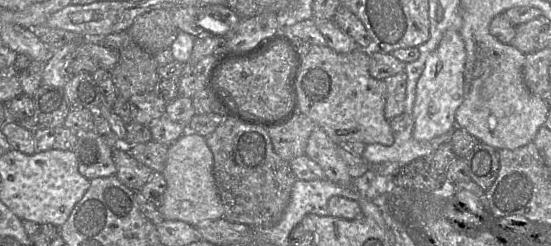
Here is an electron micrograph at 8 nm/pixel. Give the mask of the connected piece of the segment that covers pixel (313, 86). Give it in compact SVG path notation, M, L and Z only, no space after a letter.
M327 45L312 46L308 54L302 57L296 79L298 111L313 120L337 145L354 141L365 145L377 143L391 146L394 143L395 133L384 115L387 86L385 80L378 80L370 75L369 66L370 56L360 47L350 53L337 53Z

